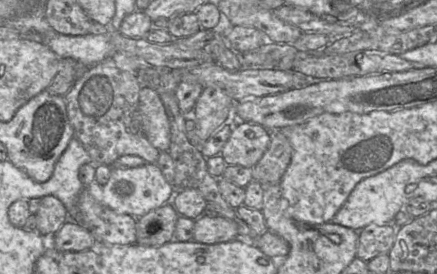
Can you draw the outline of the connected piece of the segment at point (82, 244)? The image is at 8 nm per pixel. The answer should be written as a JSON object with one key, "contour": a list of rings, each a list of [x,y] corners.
{"contour":[[[67,220],[50,237],[49,244],[59,251],[79,252],[97,247],[94,236],[77,221]]]}

